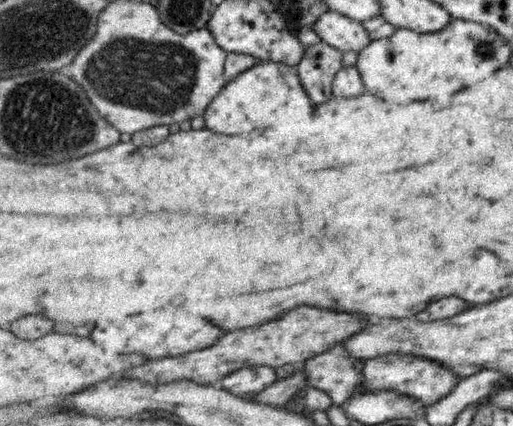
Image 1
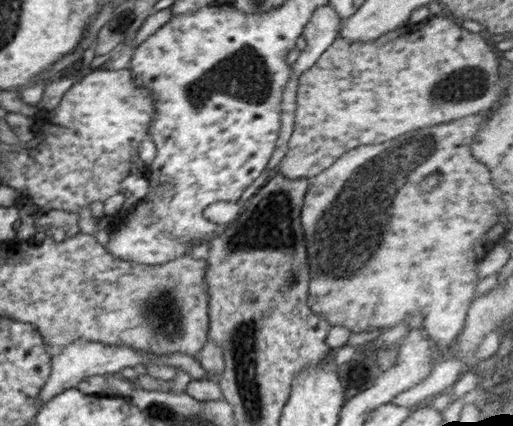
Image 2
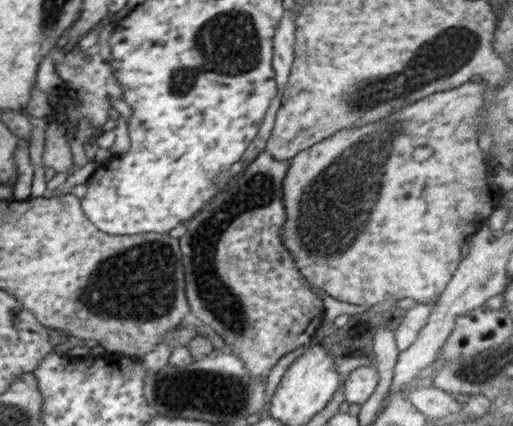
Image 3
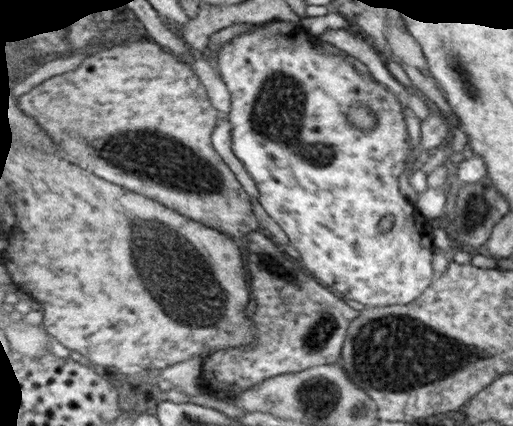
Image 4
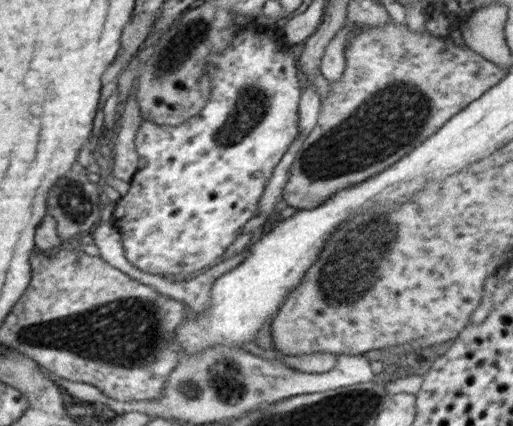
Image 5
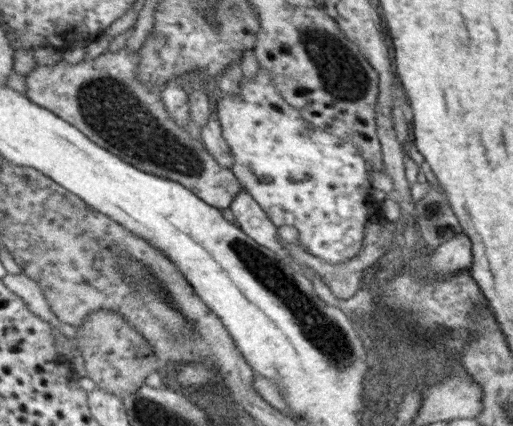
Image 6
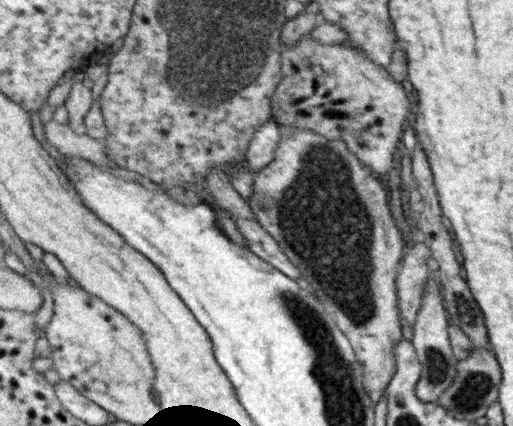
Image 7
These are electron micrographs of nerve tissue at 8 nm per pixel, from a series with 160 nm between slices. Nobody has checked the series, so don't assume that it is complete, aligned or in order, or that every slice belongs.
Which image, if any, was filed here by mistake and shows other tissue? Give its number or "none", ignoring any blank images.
1

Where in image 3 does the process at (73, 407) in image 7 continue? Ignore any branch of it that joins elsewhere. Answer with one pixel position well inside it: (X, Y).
(359, 387)

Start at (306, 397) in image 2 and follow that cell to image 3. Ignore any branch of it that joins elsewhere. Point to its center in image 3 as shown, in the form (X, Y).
(309, 383)

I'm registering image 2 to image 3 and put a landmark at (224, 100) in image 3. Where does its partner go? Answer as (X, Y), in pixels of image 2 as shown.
(241, 136)

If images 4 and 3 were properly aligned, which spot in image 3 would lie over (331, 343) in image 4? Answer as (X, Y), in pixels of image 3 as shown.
(191, 279)

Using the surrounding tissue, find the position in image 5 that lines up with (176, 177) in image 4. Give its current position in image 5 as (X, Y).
(355, 154)

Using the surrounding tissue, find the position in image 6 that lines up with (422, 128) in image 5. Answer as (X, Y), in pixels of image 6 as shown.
(90, 128)

